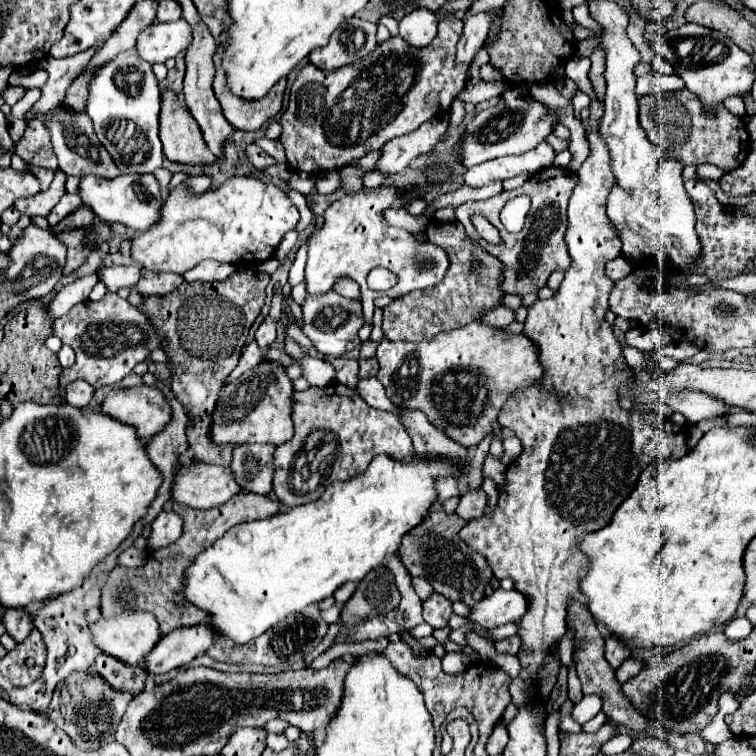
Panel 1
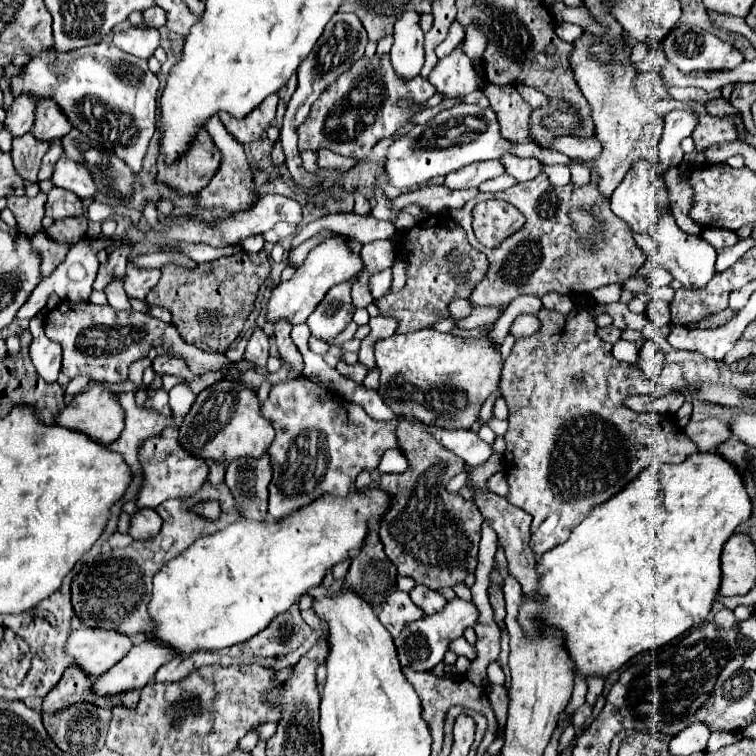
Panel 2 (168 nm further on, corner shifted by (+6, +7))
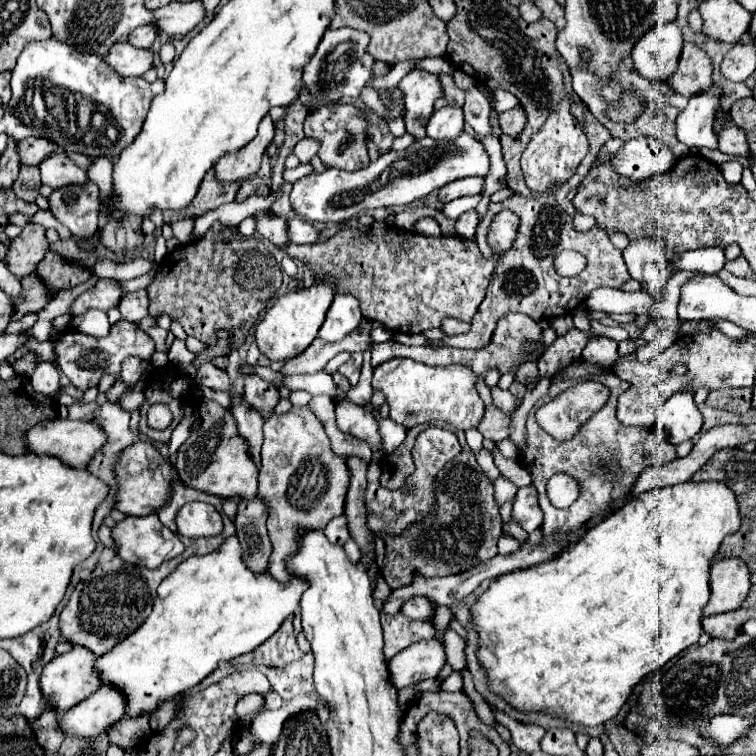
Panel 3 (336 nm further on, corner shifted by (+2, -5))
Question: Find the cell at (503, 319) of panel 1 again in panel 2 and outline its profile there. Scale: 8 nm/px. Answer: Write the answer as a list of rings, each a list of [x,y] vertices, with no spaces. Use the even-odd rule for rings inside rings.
[[[452,300],[452,304],[448,304],[448,310],[452,318],[466,318],[472,312],[472,306],[468,300]]]

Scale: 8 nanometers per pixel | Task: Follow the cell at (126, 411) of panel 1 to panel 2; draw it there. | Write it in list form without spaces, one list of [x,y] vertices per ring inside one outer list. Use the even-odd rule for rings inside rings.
[[[94,384],[88,390],[84,390],[82,394],[78,394],[74,398],[74,402],[70,402],[60,412],[60,416],[54,418],[54,424],[60,424],[60,426],[74,430],[74,432],[84,432],[86,436],[90,436],[98,444],[110,444],[124,430],[124,410],[120,408],[120,404],[112,392],[108,392],[102,384]]]

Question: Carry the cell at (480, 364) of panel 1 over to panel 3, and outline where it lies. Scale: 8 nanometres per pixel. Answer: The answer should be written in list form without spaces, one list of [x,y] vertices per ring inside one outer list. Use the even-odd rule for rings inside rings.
[[[392,358],[374,368],[372,386],[384,392],[396,424],[414,428],[430,420],[442,420],[458,430],[470,430],[484,418],[484,402],[476,390],[476,380],[476,372],[462,364],[426,366],[410,358]]]

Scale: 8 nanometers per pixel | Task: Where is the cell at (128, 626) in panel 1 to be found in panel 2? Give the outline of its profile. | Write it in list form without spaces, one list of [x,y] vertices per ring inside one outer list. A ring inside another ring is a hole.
[[[82,626],[68,636],[66,652],[88,678],[102,676],[132,648],[132,640],[118,632]]]

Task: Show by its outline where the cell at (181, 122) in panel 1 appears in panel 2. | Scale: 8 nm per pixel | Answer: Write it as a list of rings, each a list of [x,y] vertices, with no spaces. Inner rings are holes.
[[[202,130],[190,150],[172,166],[164,164],[162,160],[156,162],[156,182],[168,186],[180,196],[198,194],[204,184],[216,176],[220,168],[220,150],[214,146],[210,134]]]

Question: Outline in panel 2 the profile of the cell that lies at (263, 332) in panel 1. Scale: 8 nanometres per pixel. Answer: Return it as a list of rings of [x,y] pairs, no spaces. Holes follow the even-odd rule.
[[[260,328],[248,340],[248,346],[246,346],[246,352],[244,352],[244,360],[246,362],[252,362],[258,368],[266,368],[266,360],[268,360],[268,338],[266,338],[266,334]]]

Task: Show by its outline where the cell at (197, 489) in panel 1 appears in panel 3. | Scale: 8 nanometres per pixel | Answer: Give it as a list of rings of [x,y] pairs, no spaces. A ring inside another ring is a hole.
[[[140,442],[126,448],[122,452],[122,460],[116,466],[116,476],[120,478],[120,496],[116,508],[128,516],[148,516],[158,512],[170,502],[172,484],[180,482],[174,464],[164,458],[150,442]]]

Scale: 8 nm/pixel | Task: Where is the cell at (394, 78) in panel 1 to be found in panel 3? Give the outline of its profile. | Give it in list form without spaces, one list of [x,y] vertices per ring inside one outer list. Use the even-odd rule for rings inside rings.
[[[334,104],[322,106],[312,112],[312,116],[304,122],[306,138],[314,138],[320,142],[318,156],[328,168],[342,168],[342,170],[360,170],[370,164],[368,158],[368,118],[362,110],[354,108],[352,104]]]

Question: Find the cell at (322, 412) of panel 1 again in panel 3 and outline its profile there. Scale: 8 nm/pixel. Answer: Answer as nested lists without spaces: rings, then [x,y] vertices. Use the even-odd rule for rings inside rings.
[[[292,406],[286,414],[272,414],[264,422],[262,468],[258,496],[268,502],[268,534],[272,540],[272,556],[268,570],[280,582],[288,580],[286,558],[300,550],[300,538],[310,530],[324,526],[344,514],[344,500],[350,484],[350,468],[346,456],[336,456],[324,424],[308,406]]]

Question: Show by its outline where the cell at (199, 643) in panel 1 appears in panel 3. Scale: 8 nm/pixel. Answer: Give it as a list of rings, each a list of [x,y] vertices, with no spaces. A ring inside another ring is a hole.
[[[104,684],[88,700],[64,712],[60,728],[70,736],[98,736],[126,714],[128,700],[124,696],[126,694],[120,688]]]

